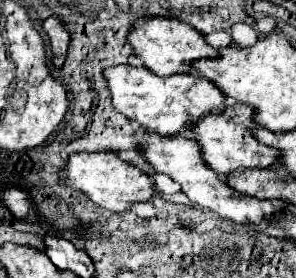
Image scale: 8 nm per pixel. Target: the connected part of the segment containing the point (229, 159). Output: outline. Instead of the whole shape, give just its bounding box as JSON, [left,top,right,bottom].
[193,104,279,176]

